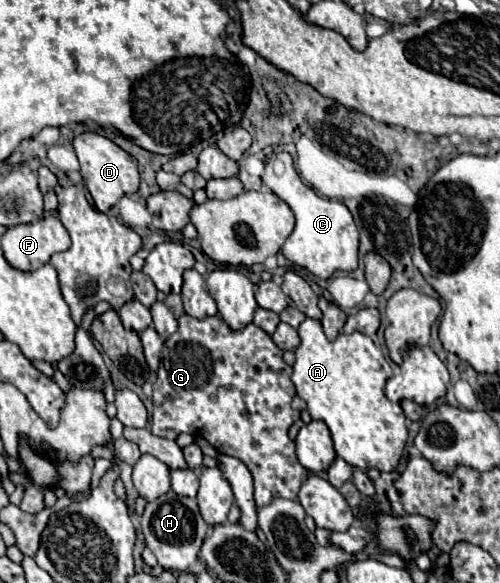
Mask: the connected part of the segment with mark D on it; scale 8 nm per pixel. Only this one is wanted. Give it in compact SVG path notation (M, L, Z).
M83 133L73 139L73 147L81 163L81 175L83 175L85 187L89 189L93 203L101 213L107 213L123 195L135 193L139 189L137 161L119 145L115 145L111 139L97 133Z

